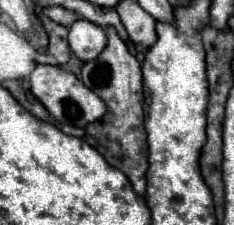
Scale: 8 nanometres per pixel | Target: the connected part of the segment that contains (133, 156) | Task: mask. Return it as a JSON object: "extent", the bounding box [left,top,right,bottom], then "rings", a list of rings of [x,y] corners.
{"extent":[80,29,148,197],"rings":[[[106,29],[108,45],[100,53],[100,57],[86,61],[80,79],[92,89],[104,103],[106,115],[94,123],[84,127],[86,135],[82,137],[88,145],[92,145],[112,167],[120,169],[132,183],[138,197],[146,195],[146,169],[148,169],[148,147],[146,147],[146,131],[144,131],[144,115],[142,115],[142,71],[138,59],[128,51],[128,45],[120,39],[116,29]]]}

